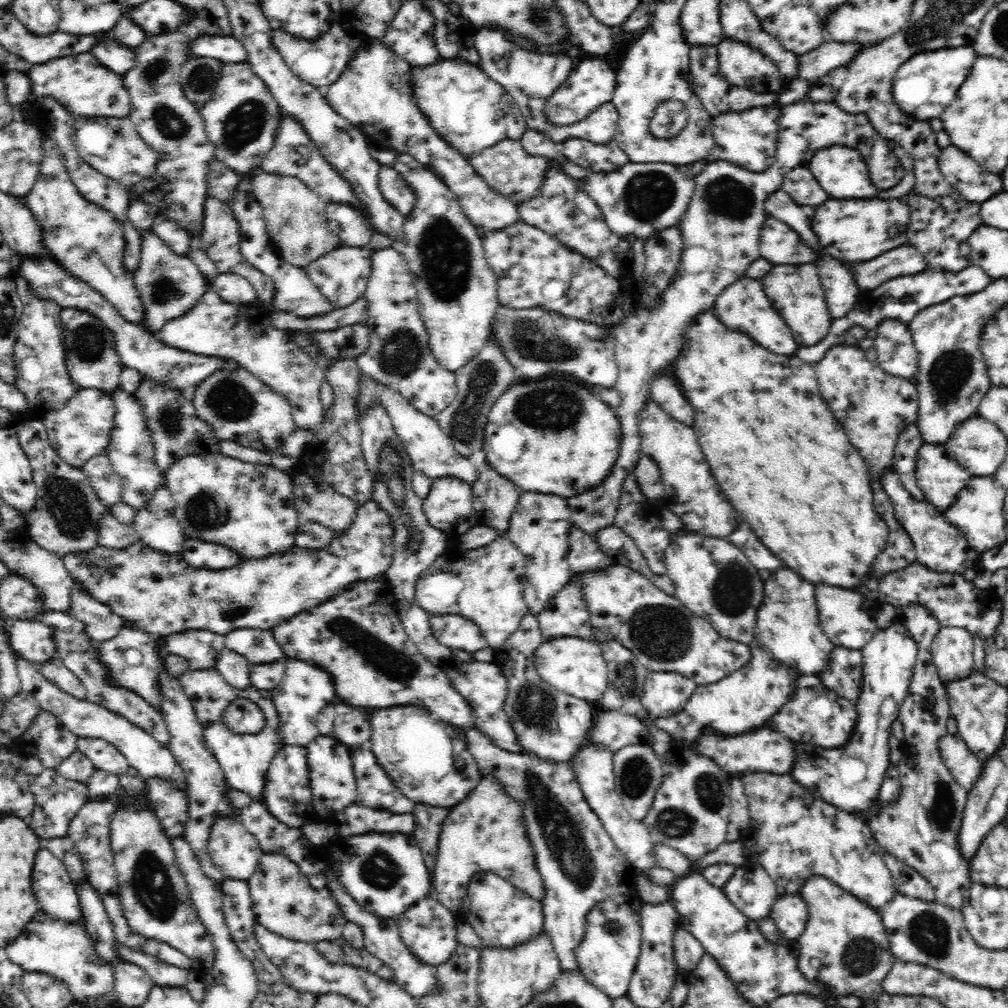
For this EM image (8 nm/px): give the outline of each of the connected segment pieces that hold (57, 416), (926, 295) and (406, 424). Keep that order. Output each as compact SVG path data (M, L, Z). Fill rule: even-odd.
M82 388L66 404L43 412L39 419L48 433L50 447L58 457L74 468L81 466L93 456L104 455L110 444L111 432L115 425L114 401L102 390Z
M974 264L958 272L929 268L916 274L891 278L876 288L868 289L860 293L858 304L850 309L846 316L834 319L830 324L828 334L826 334L818 344L806 347L800 345L794 356L802 359L805 363L816 364L824 358L826 352L832 348L832 346L845 344L846 334L848 334L848 330L853 326L868 328L873 334L878 328L878 325L888 319L896 319L897 321L908 324L923 308L940 304L944 302L944 300L948 300L948 298L954 296L978 292L978 290L982 290L990 280L992 280L992 277L988 276L980 267Z
M360 374L358 378L358 396L356 396L356 415L359 420L374 407L384 407L390 421L392 421L392 431L398 435L398 439L406 449L406 455L410 457L410 462L415 471L424 472L430 478L440 476L454 476L465 480L466 482L474 482L476 480L476 465L470 459L460 456L454 448L450 437L441 429L435 417L424 414L422 411L416 410L412 403L398 394L393 388L376 382L373 378Z

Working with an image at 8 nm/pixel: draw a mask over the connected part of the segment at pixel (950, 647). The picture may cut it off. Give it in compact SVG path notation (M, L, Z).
M942 628L935 636L931 656L943 685L960 682L974 670L972 640L972 635L960 628Z

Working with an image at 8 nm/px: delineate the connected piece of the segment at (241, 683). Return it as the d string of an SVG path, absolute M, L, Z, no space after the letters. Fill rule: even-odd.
M226 648L217 656L215 668L231 686L240 690L254 688L251 682L251 664L246 657Z

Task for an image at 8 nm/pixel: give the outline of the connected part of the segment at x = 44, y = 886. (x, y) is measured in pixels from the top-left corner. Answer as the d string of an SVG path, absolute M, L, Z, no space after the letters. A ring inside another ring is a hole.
M44 845L34 856L34 882L32 890L46 914L66 920L79 922L82 909L79 896L70 875L66 872L64 863L54 856Z

